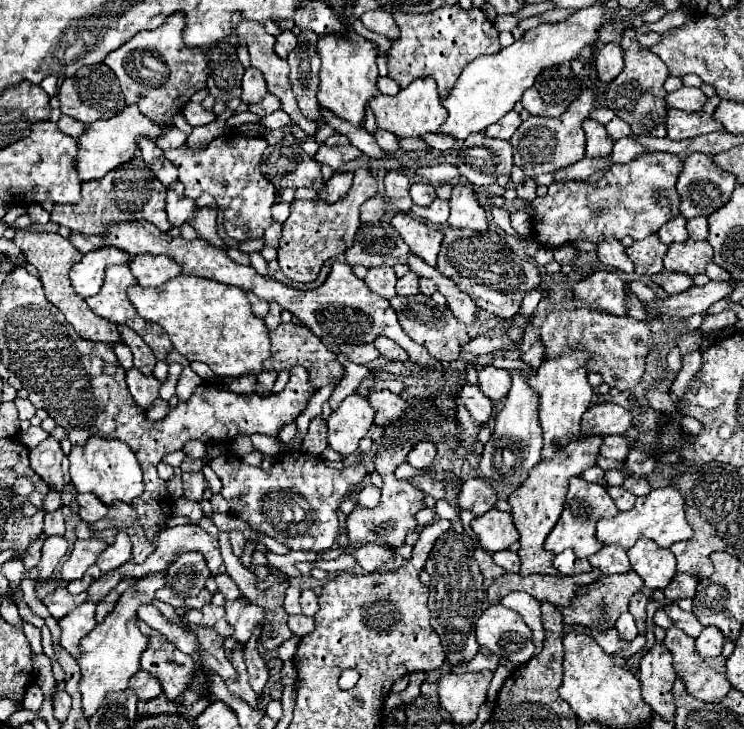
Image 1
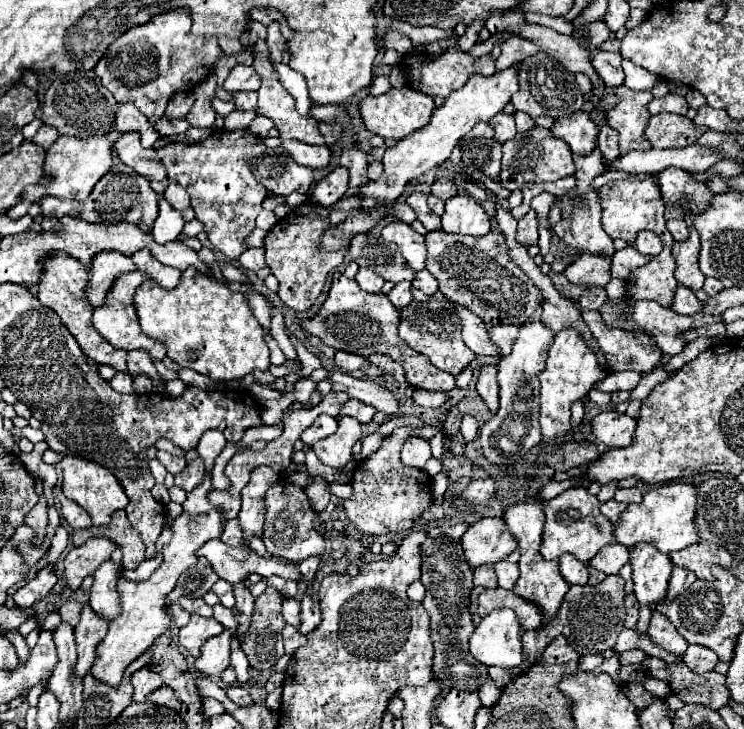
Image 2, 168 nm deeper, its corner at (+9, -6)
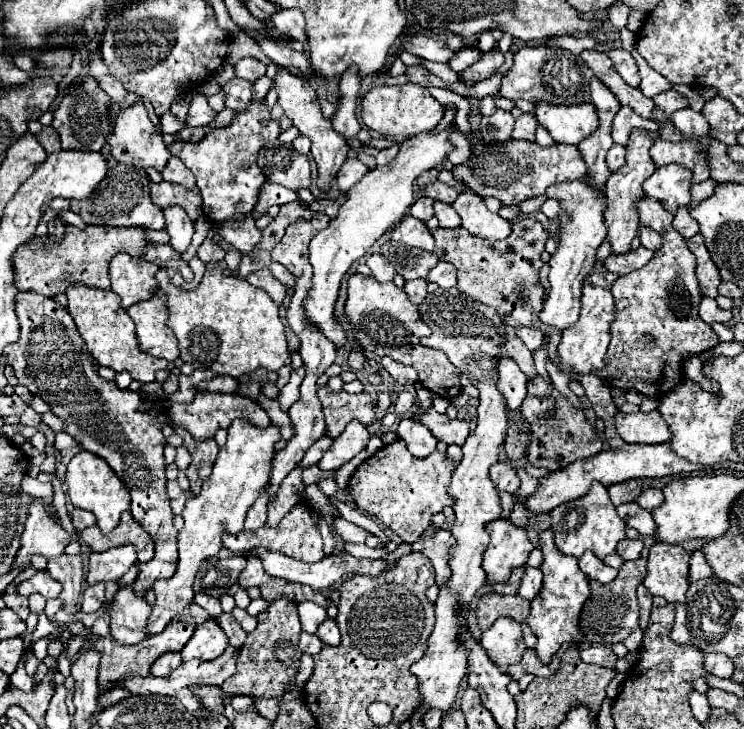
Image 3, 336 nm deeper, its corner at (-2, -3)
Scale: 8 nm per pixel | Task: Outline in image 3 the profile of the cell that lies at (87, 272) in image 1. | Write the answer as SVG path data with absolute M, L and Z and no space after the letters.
M127 253L115 255L111 261L109 277L111 289L121 297L123 309L129 309L133 303L151 299L153 293L159 289L155 281L155 273L159 267L145 259L133 259Z

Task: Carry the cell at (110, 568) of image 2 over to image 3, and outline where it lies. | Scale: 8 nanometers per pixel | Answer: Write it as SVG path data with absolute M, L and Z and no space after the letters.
M131 585L121 587L111 607L111 635L121 645L141 643L147 637L147 619L151 617L151 605L139 599Z

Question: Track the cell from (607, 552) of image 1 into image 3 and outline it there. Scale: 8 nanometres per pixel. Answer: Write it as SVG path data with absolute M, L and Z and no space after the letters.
M623 539L617 545L617 553L623 559L637 559L641 555L641 549L643 549L643 541L641 539Z

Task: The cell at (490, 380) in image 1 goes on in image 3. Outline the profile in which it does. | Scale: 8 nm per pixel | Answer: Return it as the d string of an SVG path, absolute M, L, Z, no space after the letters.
M511 357L499 359L499 391L507 399L509 409L519 409L525 395L527 395L527 377L517 367L517 363Z

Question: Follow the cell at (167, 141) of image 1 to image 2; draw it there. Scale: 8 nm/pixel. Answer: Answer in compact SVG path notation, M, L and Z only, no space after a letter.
M120 104L116 112L116 130L120 132L140 132L142 144L146 148L154 148L160 140L160 134L152 128L148 118L132 104Z

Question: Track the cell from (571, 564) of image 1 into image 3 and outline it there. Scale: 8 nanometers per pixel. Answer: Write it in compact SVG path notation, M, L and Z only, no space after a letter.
M585 551L585 555L579 559L579 567L589 579L597 579L599 583L611 583L617 577L617 571L607 567L599 557L591 555L591 551Z

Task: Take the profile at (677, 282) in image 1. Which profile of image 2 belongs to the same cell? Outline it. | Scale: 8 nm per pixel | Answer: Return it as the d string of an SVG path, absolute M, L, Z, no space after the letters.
M678 286L676 288L676 294L672 298L672 310L676 310L678 314L692 316L692 314L700 312L700 300L686 286Z

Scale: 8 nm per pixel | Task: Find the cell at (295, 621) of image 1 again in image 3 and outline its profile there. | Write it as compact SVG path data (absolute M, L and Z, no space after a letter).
M301 633L301 641L299 641L299 649L307 655L317 655L321 651L323 643L317 635L309 635L309 633Z

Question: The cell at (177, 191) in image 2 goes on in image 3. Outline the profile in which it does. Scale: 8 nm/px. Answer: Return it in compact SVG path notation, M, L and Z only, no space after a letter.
M171 157L167 161L167 169L163 169L163 179L165 181L173 181L173 183L179 183L183 187L189 187L189 189L195 189L195 177L191 175L191 171L175 157Z

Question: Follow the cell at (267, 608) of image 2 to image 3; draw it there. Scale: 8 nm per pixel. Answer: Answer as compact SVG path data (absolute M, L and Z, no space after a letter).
M277 599L267 611L257 615L257 629L251 631L237 655L237 673L229 677L221 689L227 695L251 695L251 697L283 697L287 685L295 679L301 663L298 642L302 632L297 605L289 599Z

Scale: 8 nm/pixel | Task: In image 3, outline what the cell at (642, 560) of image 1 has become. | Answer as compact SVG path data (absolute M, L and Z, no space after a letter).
M657 541L649 551L643 585L651 595L661 595L671 603L683 603L689 589L689 557L681 545Z

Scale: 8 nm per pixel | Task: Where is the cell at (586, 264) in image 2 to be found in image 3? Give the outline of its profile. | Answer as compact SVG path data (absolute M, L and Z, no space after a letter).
M645 129L633 131L633 135L629 139L629 145L627 145L625 165L619 171L611 173L609 181L605 185L605 193L607 193L607 199L609 199L609 205L607 205L607 211L605 211L605 225L607 225L607 239L611 241L611 253L627 253L631 239L639 231L639 213L635 211L635 203L645 197L641 185L655 171L653 159L649 155L651 143L653 141L649 139Z

